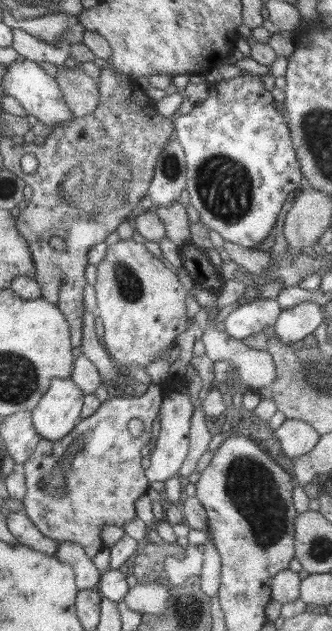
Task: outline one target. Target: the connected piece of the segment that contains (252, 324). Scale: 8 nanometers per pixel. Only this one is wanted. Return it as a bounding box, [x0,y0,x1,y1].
[221,299,281,341]

